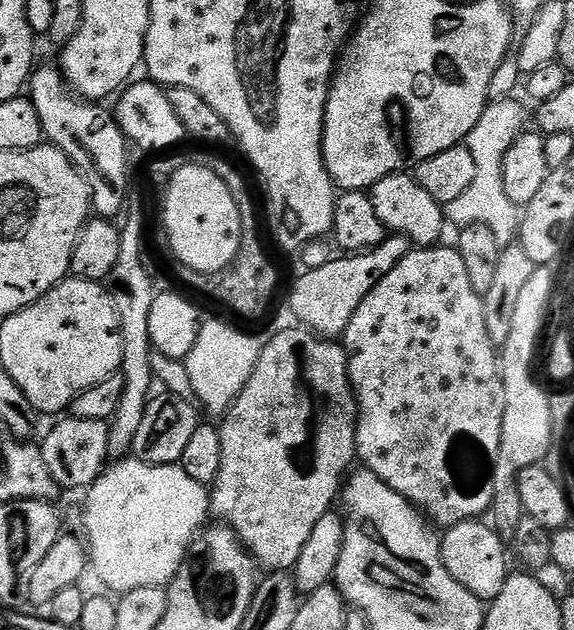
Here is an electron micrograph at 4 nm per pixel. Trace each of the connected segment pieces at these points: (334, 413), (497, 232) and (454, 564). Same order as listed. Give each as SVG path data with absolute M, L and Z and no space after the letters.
M303 326L288 328L285 332L280 332L277 336L267 337L264 340L264 349L260 352L258 362L238 398L233 402L230 411L224 413L219 421L218 427L222 438L222 466L218 469L218 478L210 486L210 512L213 517L217 516L221 525L231 528L233 534L239 538L244 549L252 555L253 560L261 569L272 572L282 572L295 569L298 562L298 554L302 554L302 546L310 534L314 531L314 526L318 525L322 516L333 511L334 503L342 492L342 485L353 467L356 455L356 391L352 388L352 383L348 377L348 355L344 353L343 343L332 338L325 338L309 332Z
M509 98L502 102L491 102L485 108L482 118L478 118L478 126L474 126L474 130L470 130L466 141L466 146L475 163L474 183L459 198L454 198L454 202L443 205L444 219L449 225L481 224L486 226L494 233L494 238L498 238L498 246L502 250L517 243L522 219L521 209L514 202L510 202L510 198L506 195L506 182L502 182L502 166L506 162L506 150L510 150L510 146L514 146L516 139L526 130L527 124L524 123L527 120L529 123L530 120L530 112L527 112L518 101L519 99Z
M479 519L467 520L447 529L443 533L440 549L446 570L450 570L455 580L466 586L466 590L470 590L470 594L474 594L479 600L490 602L498 598L498 594L502 594L502 586L510 574L509 553L506 551L505 541L496 532L495 527L488 525L487 528L480 523L484 522Z

